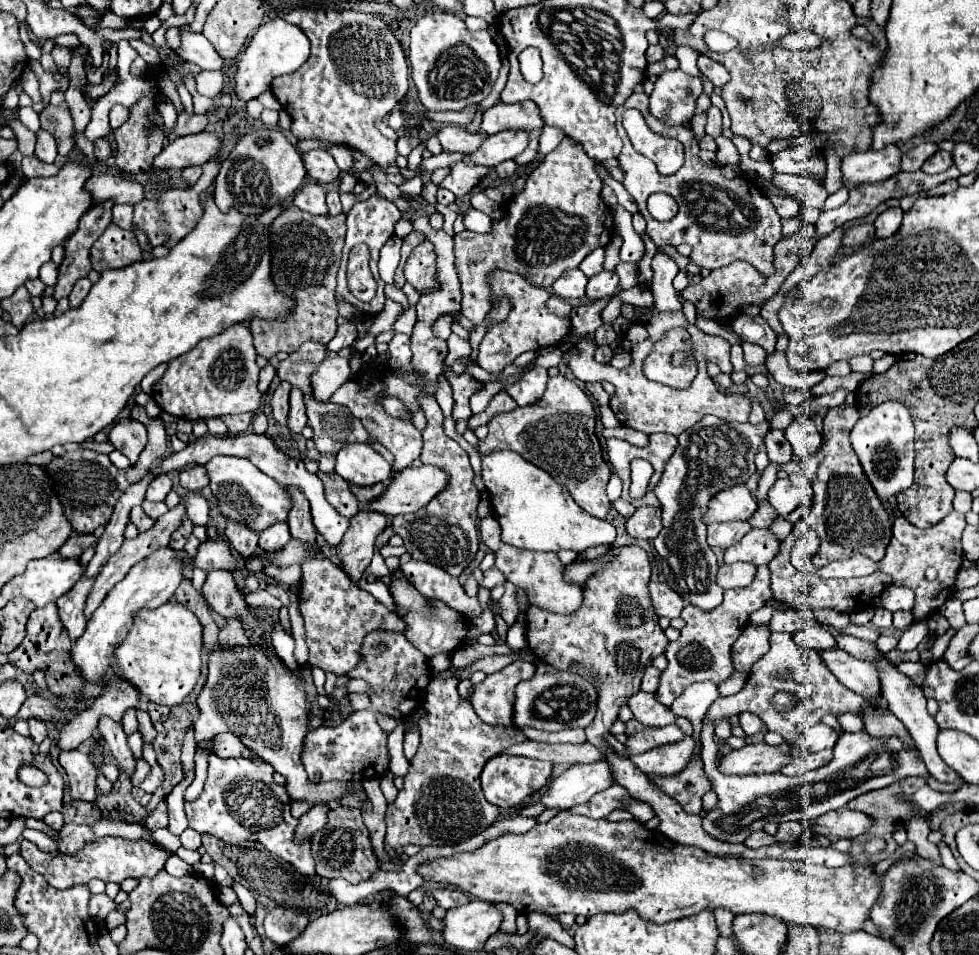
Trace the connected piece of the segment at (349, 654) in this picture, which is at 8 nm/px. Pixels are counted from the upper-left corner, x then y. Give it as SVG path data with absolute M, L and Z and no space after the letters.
M322 555L302 565L300 613L306 621L308 663L334 675L350 673L352 667L360 663L360 643L370 631L381 629L403 633L405 630L404 621L394 611L384 607L356 583L352 583L340 565L334 565Z

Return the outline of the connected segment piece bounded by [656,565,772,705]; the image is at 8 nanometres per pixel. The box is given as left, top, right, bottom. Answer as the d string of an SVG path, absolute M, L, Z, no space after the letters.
M764 565L764 567L758 567L758 573L748 587L724 591L724 601L714 611L706 613L694 605L686 605L680 615L686 621L686 625L680 633L680 639L672 641L664 653L668 659L668 667L662 673L662 679L660 679L658 691L656 691L658 701L664 705L670 705L688 685L698 683L698 681L722 683L724 679L730 679L734 673L730 649L732 649L734 641L740 637L744 623L748 623L750 613L764 607L770 599L772 599L770 569Z

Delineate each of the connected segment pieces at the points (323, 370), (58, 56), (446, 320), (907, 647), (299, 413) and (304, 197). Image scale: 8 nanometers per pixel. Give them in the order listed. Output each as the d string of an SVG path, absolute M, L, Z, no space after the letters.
M350 357L326 359L312 375L312 390L318 401L328 401L330 395L350 377Z
M54 47L50 55L54 57L58 67L68 67L70 65L70 51L68 51L68 47Z
M442 315L442 317L434 323L432 331L434 331L436 337L440 337L440 339L448 339L450 333L452 333L450 327L452 327L452 317L450 317L450 315Z
M914 621L914 627L904 631L902 637L898 639L898 645L896 645L896 651L912 651L916 649L916 645L928 635L928 625L926 621Z
M292 387L290 391L290 417L288 417L288 427L292 433L300 433L306 425L306 407L302 401L302 393L298 387Z
M308 183L304 185L296 195L294 195L294 205L302 211L308 211L312 215L326 215L328 205L326 205L326 189L322 189L318 183Z

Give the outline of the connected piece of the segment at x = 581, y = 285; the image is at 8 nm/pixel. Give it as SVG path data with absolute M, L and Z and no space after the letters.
M572 269L572 271L564 271L560 275L560 279L556 279L556 283L552 285L552 293L560 299L566 301L582 301L584 299L584 291L586 291L586 283L588 277L580 271L580 269Z

